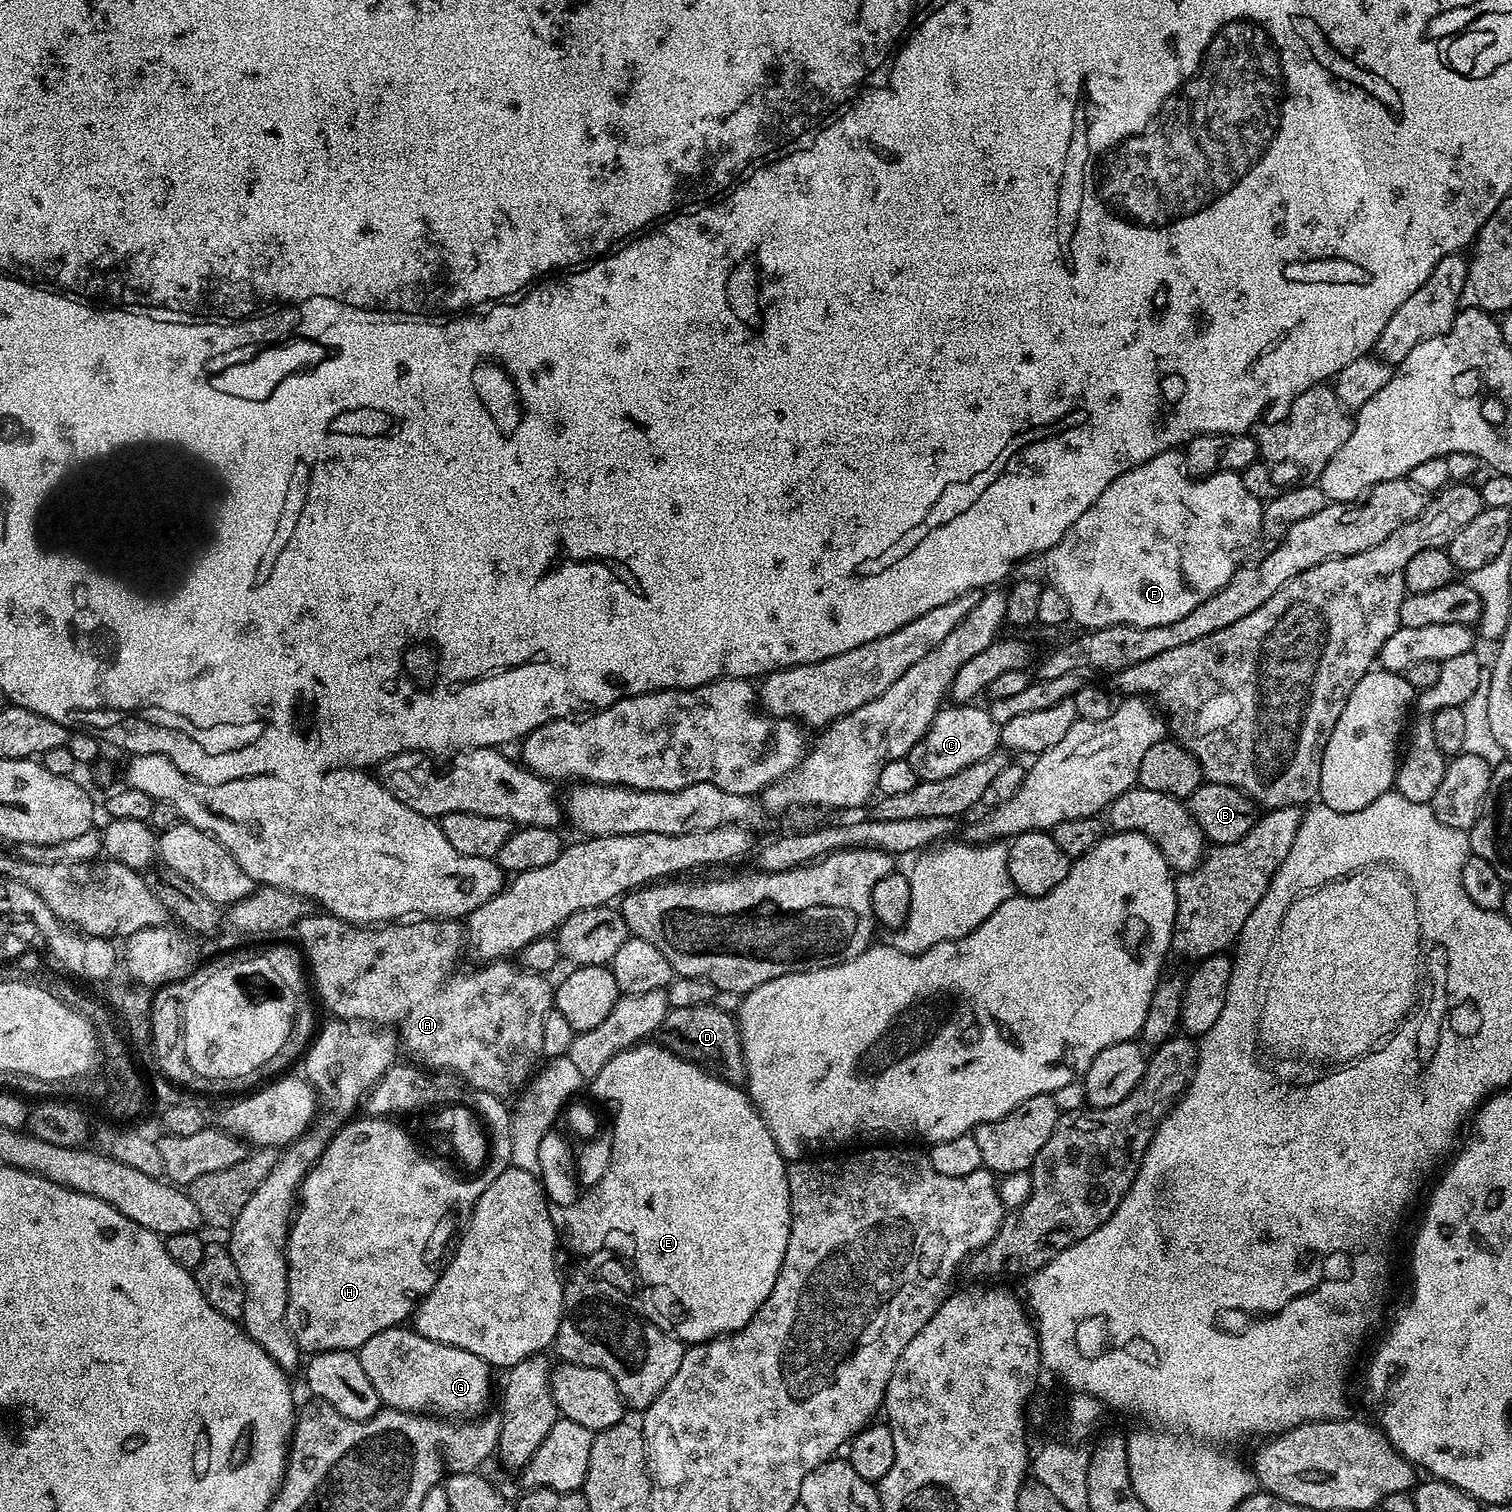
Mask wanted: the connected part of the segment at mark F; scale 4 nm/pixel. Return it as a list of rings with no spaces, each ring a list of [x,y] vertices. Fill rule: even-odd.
[[[1180,450],[1163,452],[1154,458],[1150,458],[1146,463],[1140,464],[1134,470],[1114,478],[1102,494],[1098,494],[1096,501],[1066,530],[1066,534],[1056,545],[1043,553],[1044,572],[1048,575],[1047,583],[1054,590],[1060,591],[1066,597],[1066,603],[1070,606],[1070,614],[1075,623],[1081,624],[1081,629],[1095,630],[1098,628],[1109,628],[1115,624],[1129,624],[1139,628],[1149,628],[1150,626],[1166,626],[1170,622],[1178,622],[1178,618],[1186,618],[1186,614],[1193,612],[1206,598],[1210,598],[1218,590],[1222,590],[1232,580],[1232,575],[1236,573],[1237,568],[1241,567],[1245,559],[1244,551],[1251,546],[1255,540],[1261,539],[1260,527],[1262,526],[1262,514],[1264,513],[1264,504],[1262,500],[1250,494],[1243,485],[1243,478],[1238,472],[1215,472],[1209,476],[1193,478],[1188,475],[1184,462],[1184,453]]]

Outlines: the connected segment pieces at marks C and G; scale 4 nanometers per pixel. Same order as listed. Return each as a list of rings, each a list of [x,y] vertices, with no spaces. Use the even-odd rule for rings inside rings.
[[[975,703],[951,707],[941,707],[924,737],[908,751],[906,758],[910,766],[914,766],[914,774],[920,780],[950,778],[950,774],[966,770],[966,766],[978,762],[978,758],[986,758],[986,754],[1001,747],[1000,725],[990,718],[987,707],[976,708]]]
[[[397,1326],[374,1334],[374,1338],[370,1338],[358,1349],[358,1355],[362,1370],[366,1370],[366,1378],[374,1382],[374,1390],[378,1390],[378,1398],[383,1407],[417,1414],[428,1413],[436,1418],[476,1418],[488,1408],[486,1406],[492,1396],[494,1372],[482,1357],[470,1354],[470,1350],[434,1342],[430,1338],[422,1338],[422,1334],[411,1327]]]

